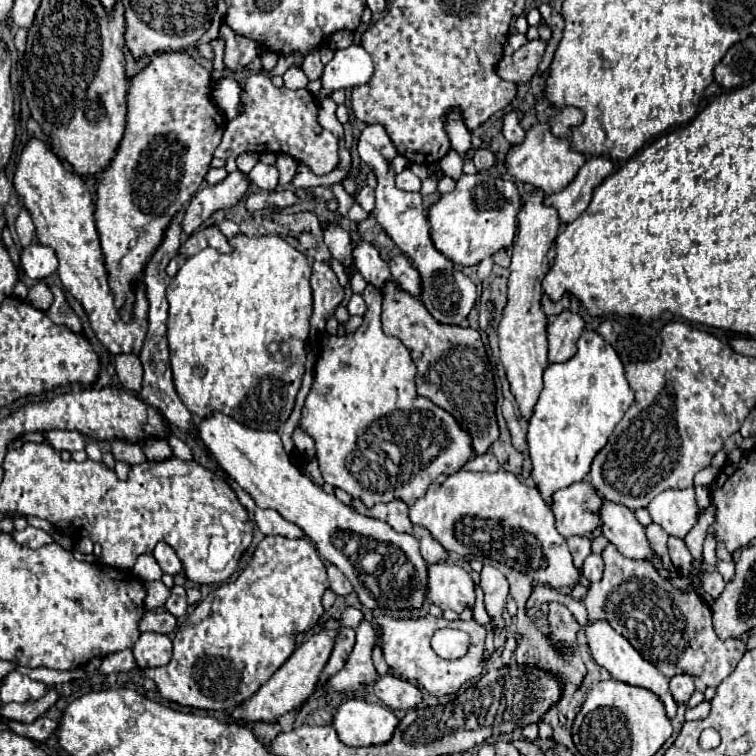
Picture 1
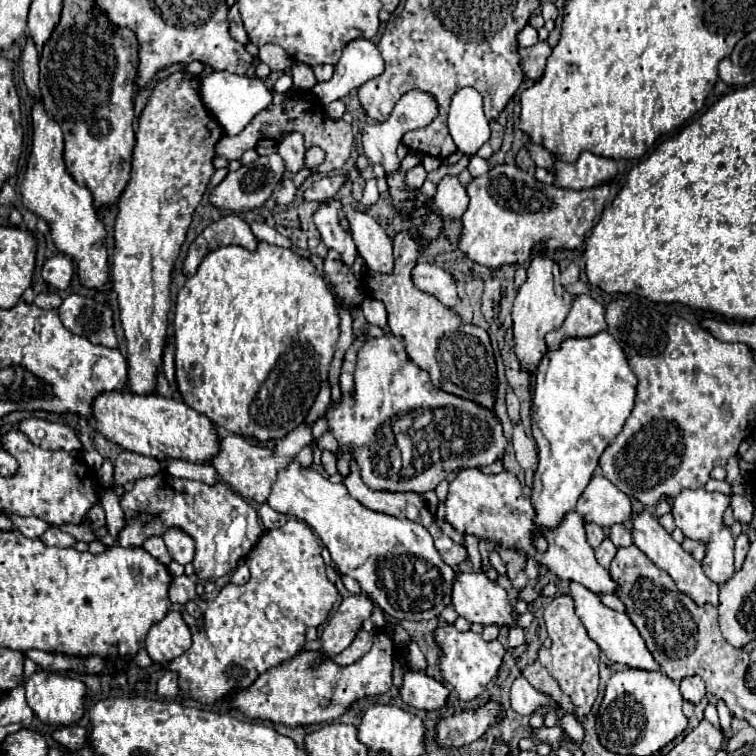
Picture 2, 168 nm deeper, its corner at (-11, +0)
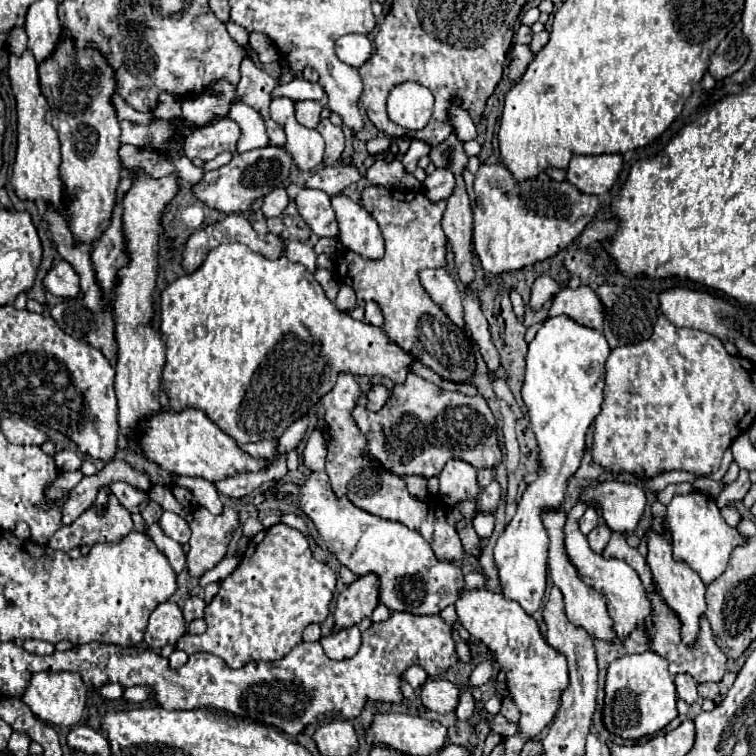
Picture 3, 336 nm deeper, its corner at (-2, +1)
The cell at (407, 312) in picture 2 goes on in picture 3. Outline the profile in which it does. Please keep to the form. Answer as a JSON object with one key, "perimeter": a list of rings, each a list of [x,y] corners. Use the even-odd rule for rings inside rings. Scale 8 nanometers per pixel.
{"perimeter":[[[369,186],[363,190],[363,206],[377,220],[385,238],[385,256],[381,260],[361,260],[359,254],[347,250],[339,260],[339,280],[351,284],[357,298],[379,304],[385,318],[385,334],[409,352],[415,360],[437,372],[443,380],[455,384],[471,382],[477,362],[471,338],[455,326],[447,314],[427,296],[419,284],[419,272],[445,264],[447,238],[441,228],[445,202],[433,204],[425,194],[407,194],[409,190]]]}

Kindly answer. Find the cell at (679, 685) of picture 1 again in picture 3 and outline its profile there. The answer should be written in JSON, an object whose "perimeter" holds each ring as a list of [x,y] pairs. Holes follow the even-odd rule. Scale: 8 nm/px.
{"perimeter":[[[687,674],[675,676],[675,686],[677,686],[677,696],[687,704],[693,704],[697,700],[697,684],[691,676]]]}

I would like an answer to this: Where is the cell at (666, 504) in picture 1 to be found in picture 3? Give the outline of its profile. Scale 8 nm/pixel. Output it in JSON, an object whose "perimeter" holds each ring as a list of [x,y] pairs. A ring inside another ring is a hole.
{"perimeter":[[[701,492],[675,496],[667,506],[667,524],[671,530],[675,558],[687,562],[707,586],[725,572],[733,548],[745,544],[745,538],[735,528],[725,524],[715,500]]]}

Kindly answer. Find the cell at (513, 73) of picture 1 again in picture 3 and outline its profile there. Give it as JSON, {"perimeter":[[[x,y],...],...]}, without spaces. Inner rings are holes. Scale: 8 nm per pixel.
{"perimeter":[[[515,44],[513,46],[513,50],[511,50],[511,62],[509,62],[509,78],[513,82],[519,80],[525,74],[525,70],[531,64],[533,56],[535,54],[531,52],[529,46],[525,46],[525,44]]]}

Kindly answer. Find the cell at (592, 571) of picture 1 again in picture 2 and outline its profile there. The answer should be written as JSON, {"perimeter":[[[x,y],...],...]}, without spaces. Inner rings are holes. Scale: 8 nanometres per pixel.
{"perimeter":[[[604,537],[604,541],[600,543],[600,547],[596,547],[596,559],[598,559],[598,563],[608,569],[610,563],[612,563],[612,559],[614,559],[614,555],[616,555],[616,551],[618,549],[614,547],[614,543],[608,537]]]}

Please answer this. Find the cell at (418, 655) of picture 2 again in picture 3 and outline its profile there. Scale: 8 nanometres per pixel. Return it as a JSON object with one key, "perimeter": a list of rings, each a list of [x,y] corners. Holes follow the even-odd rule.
{"perimeter":[[[413,664],[411,668],[407,668],[407,672],[403,674],[403,680],[409,682],[415,690],[417,690],[417,688],[427,680],[427,678],[429,678],[427,672],[425,672],[421,666],[417,666],[417,664]]]}

